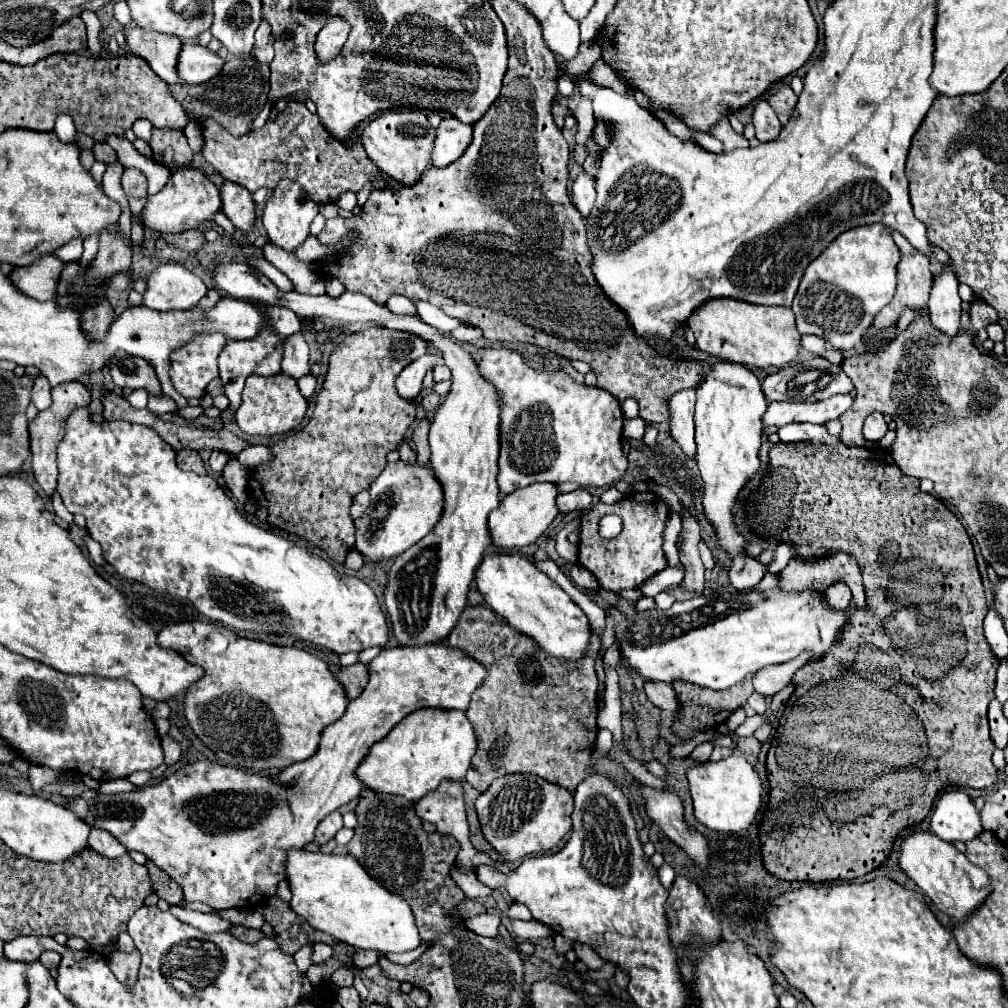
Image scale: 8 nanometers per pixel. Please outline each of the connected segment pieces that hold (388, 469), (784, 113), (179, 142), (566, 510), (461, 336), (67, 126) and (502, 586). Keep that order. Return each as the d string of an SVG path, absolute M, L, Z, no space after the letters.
M403 459L387 463L381 475L369 487L371 507L355 521L357 543L355 547L371 561L397 557L419 539L423 539L439 523L445 509L443 485L429 465L407 463Z
M779 85L775 87L775 91L769 95L769 105L773 107L773 111L777 113L779 121L785 125L795 109L795 103L797 103L797 95L793 93L793 89L789 85Z
M153 129L153 139L149 141L153 149L153 157L157 163L165 167L185 167L193 159L193 151L189 149L185 135L181 131L169 129Z
M575 489L571 493L563 493L557 497L557 509L561 515L579 513L591 507L591 495L587 489Z
M463 325L451 331L451 337L459 343L481 343L483 341L483 331L473 325Z
M61 113L55 121L55 133L61 141L75 141L75 125L73 125L73 119L67 115L67 113Z
M487 555L475 577L485 603L519 633L531 637L545 653L567 661L581 661L587 655L591 639L587 615L533 563L519 555Z

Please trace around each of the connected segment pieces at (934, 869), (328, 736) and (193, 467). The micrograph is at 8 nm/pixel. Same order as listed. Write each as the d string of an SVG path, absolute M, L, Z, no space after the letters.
M913 829L913 833L901 841L899 867L943 913L947 913L955 921L961 921L971 911L975 911L977 905L981 905L991 893L987 873L973 865L955 845L939 839L931 831Z
M445 641L441 643L429 643L429 645L423 645L423 647L389 647L389 649L383 649L371 663L371 673L369 673L369 683L367 687L363 689L363 693L353 699L349 705L347 705L347 711L341 719L337 719L335 723L331 723L329 727L325 727L325 731L321 733L321 747L317 751L317 755L313 755L313 759L307 759L307 761L301 761L301 763L293 763L289 767L285 767L283 771L279 771L275 777L273 775L251 775L251 773L245 773L241 769L235 769L235 767L227 767L227 765L219 765L219 763L211 763L211 761L197 761L197 763L191 763L175 773L171 773L169 777L165 777L161 783L157 785L151 785L151 787L145 787L141 791L135 791L135 793L109 793L109 795L95 795L91 801L85 801L81 797L73 797L73 799L67 799L65 807L69 811L73 811L79 819L83 819L87 825L95 827L95 829L103 829L103 831L109 831L121 845L127 847L127 851L139 851L143 853L147 859L151 859L157 867L161 867L173 881L177 881L183 889L183 899L185 901L201 901L201 903L207 903L209 907L213 909L229 909L229 907L249 907L257 901L263 901L271 895L275 895L275 889L277 889L277 883L285 877L285 851L291 849L291 847L305 847L309 841L313 841L313 833L315 833L315 827L321 823L321 819L329 813L333 813L335 809L339 809L341 805L349 803L351 799L357 799L359 793L365 789L365 783L357 777L357 769L359 765L363 763L363 759L367 757L369 749L373 747L373 743L381 741L387 737L387 733L405 717L409 715L411 711L417 711L421 707L439 707L439 709L461 709L461 711L467 711L469 707L469 699L471 699L471 693L487 679L489 671L483 663L479 663L477 659L473 659L471 655L467 655L465 651L457 649L457 647L449 647Z
M181 449L177 453L177 465L183 469L183 471L195 471L195 473L207 473L205 469L205 463L201 459L201 455L193 449Z

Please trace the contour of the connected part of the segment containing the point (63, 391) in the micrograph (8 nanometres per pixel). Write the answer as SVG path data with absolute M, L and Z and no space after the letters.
M73 381L73 383L63 383L51 389L53 395L53 403L51 407L43 409L37 413L37 417L29 423L29 433L31 433L31 455L33 455L33 473L37 483L41 485L41 489L47 495L53 495L55 487L57 487L57 445L61 443L63 435L65 435L65 425L69 415L79 409L79 407L89 407L91 403L91 393L89 389L81 383L81 381Z

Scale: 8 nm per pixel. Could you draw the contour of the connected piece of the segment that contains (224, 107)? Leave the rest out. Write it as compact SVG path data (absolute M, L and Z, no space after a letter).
M229 57L221 77L211 79L209 83L201 85L187 85L187 87L171 87L173 95L183 103L189 119L197 119L201 115L209 115L223 123L223 127L231 135L245 135L251 131L255 117L263 109L267 95L269 95L269 63L259 63L253 57Z

